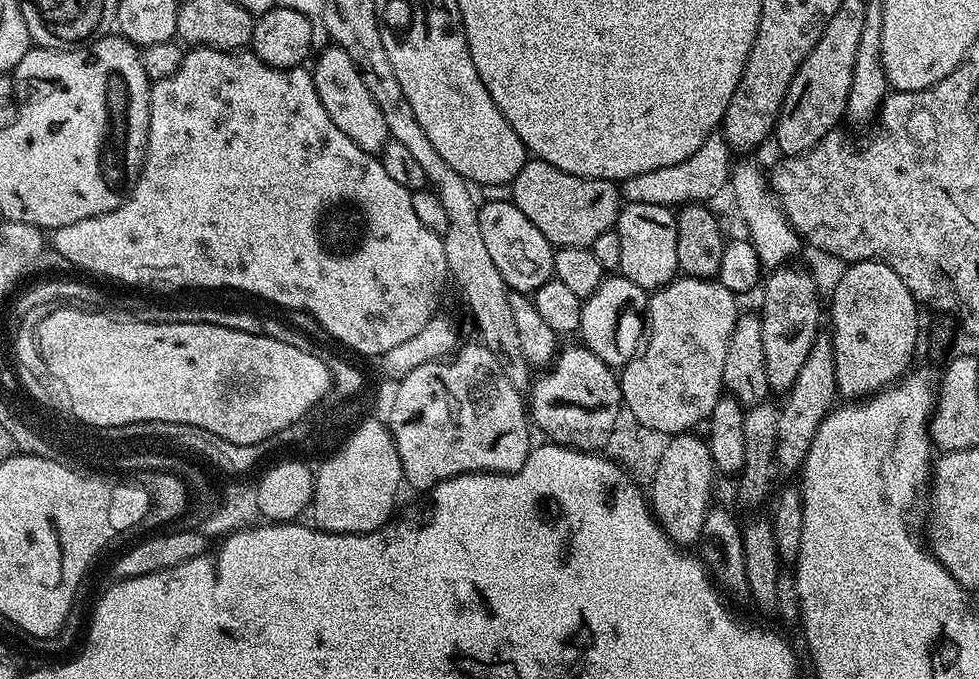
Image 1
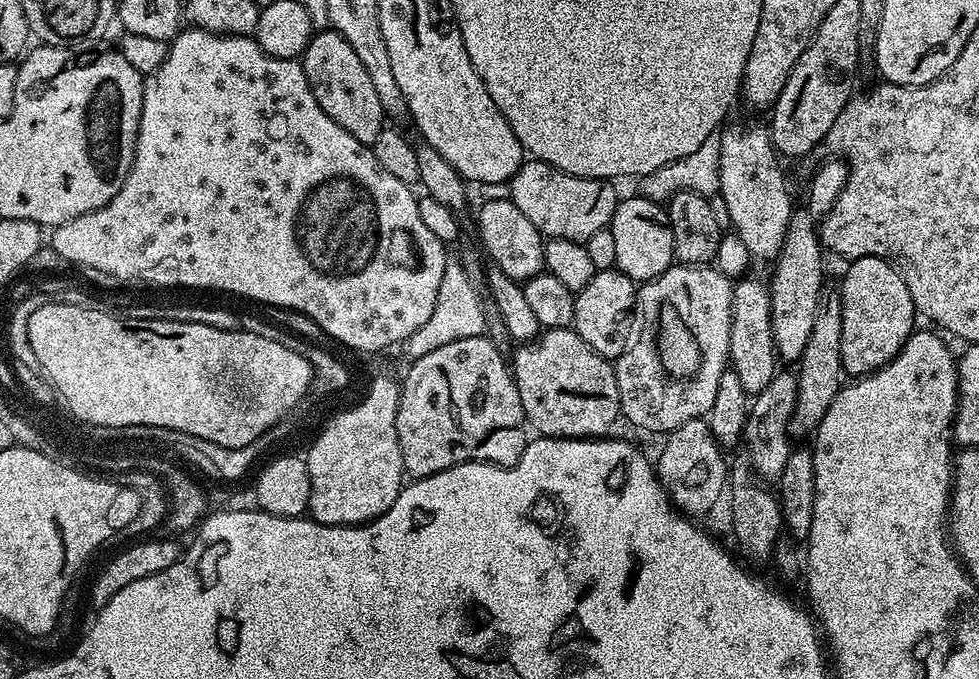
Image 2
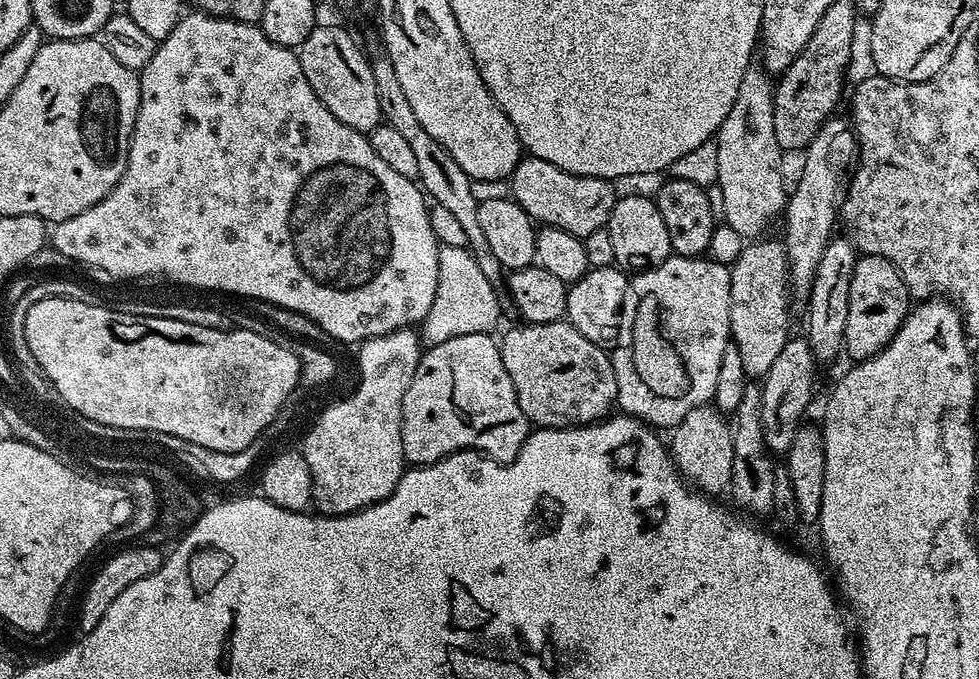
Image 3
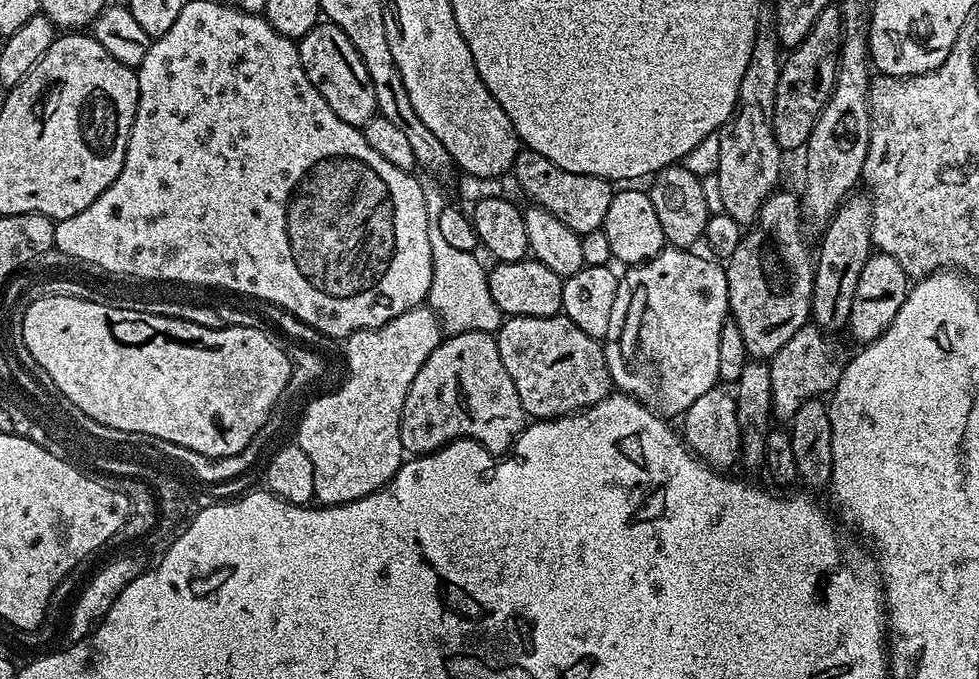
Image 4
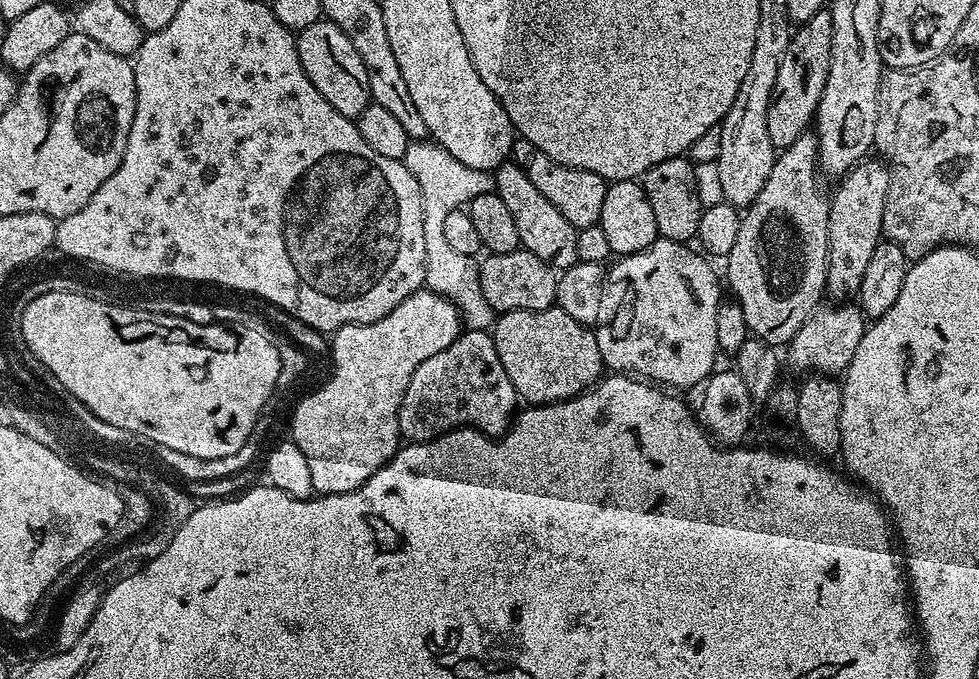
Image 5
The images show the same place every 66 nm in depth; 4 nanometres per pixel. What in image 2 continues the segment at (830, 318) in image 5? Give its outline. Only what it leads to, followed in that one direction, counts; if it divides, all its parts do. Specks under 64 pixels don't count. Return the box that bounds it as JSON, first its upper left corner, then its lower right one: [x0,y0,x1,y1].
[743,371,797,483]

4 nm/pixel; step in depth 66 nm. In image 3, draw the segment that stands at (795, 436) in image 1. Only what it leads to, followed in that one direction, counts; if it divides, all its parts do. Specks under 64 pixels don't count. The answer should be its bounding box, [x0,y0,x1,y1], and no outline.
[806,238,858,361]

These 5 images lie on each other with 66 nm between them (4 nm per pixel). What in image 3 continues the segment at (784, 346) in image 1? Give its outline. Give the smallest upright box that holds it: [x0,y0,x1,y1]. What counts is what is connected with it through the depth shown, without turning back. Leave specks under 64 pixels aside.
[782,118,860,298]

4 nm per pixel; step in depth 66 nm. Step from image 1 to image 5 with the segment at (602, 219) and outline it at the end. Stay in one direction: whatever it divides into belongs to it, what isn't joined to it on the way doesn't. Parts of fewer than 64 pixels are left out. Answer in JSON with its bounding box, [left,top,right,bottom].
[511,138,609,230]

